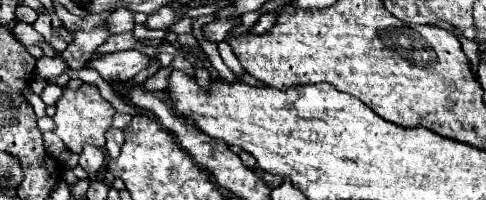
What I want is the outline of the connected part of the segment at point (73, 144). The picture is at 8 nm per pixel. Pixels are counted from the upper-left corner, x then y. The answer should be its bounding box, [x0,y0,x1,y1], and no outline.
[54,85,116,153]

